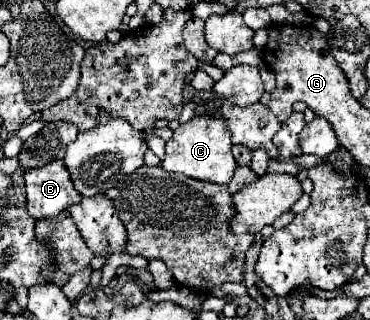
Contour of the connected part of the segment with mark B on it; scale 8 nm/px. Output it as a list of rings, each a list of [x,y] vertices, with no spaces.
[[[53,160],[45,168],[33,168],[25,172],[23,178],[27,190],[27,210],[35,220],[57,216],[69,206],[81,202],[63,160]]]

